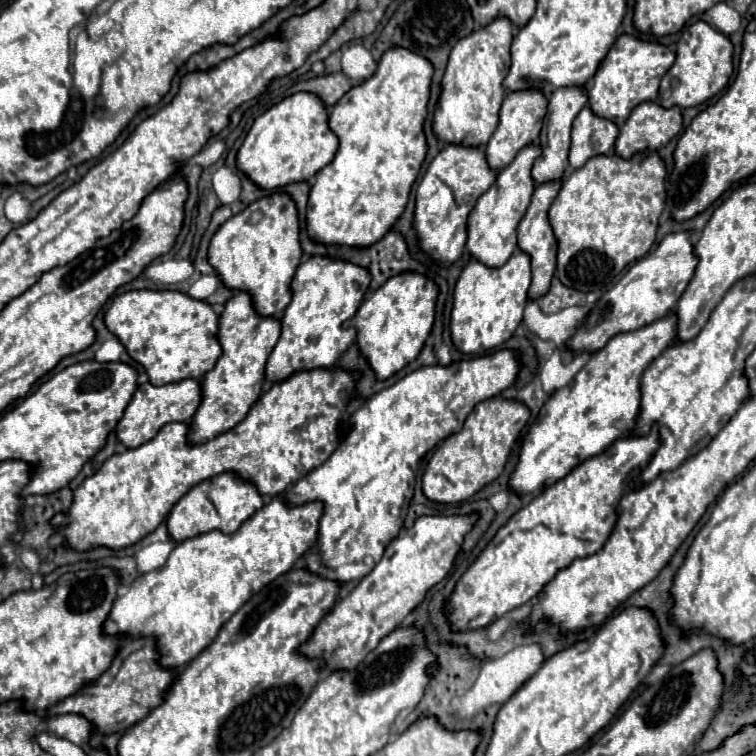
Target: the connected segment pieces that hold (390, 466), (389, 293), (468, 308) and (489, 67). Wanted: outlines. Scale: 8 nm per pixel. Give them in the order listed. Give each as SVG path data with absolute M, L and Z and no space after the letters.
M503 348L485 356L459 360L449 366L435 364L409 372L393 386L373 394L365 402L365 406L349 418L347 434L339 444L339 448L321 466L311 470L307 476L295 482L293 488L285 492L285 500L291 506L305 504L309 500L321 500L325 504L319 522L319 538L315 550L319 550L323 562L337 572L337 580L341 584L349 584L369 574L375 562L379 562L379 558L383 556L383 550L389 546L389 542L397 538L399 528L403 526L407 514L407 506L413 498L413 486L419 462L427 456L427 452L431 452L451 434L459 432L463 428L465 418L479 402L499 396L503 390L507 390L517 380L519 370L521 362L515 350Z
M407 272L389 278L379 290L373 290L363 300L353 318L353 326L357 328L359 348L373 366L379 380L393 376L397 370L419 356L433 328L437 296L439 288L431 278L419 272Z
M515 250L501 268L491 268L479 260L471 260L461 272L453 294L455 300L451 312L451 338L455 348L465 354L483 354L509 340L523 320L529 286L531 258L527 258L523 250Z
M499 16L453 46L441 82L439 106L433 116L433 130L439 140L465 146L485 146L489 142L499 124L499 110L505 98L503 78L511 64L511 40L513 24L507 16Z

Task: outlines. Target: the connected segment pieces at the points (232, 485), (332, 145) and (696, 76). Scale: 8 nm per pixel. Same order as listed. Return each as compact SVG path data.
M223 472L211 480L205 480L191 488L171 510L167 516L167 528L175 542L183 542L187 538L219 530L223 534L235 532L245 520L249 520L261 506L263 496L257 492L253 482L247 482L245 478L239 478L235 472Z
M297 92L271 106L255 118L243 146L237 152L237 166L259 186L279 188L291 182L311 180L323 166L331 162L339 148L339 138L329 128L329 114L315 94Z
M699 20L681 32L681 38L677 42L677 60L661 80L659 104L665 108L697 106L715 96L719 90L723 90L731 74L733 74L733 44L729 36L709 26L707 22Z

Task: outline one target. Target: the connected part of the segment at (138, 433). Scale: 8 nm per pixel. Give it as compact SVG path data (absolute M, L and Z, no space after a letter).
M193 378L165 384L165 386L153 386L151 382L141 384L137 388L137 392L133 394L129 406L125 408L121 422L117 424L117 438L127 448L137 448L143 442L149 442L151 438L155 438L155 434L161 430L161 426L165 426L169 422L189 422L191 416L197 412L201 400L203 400L201 382L193 380Z

